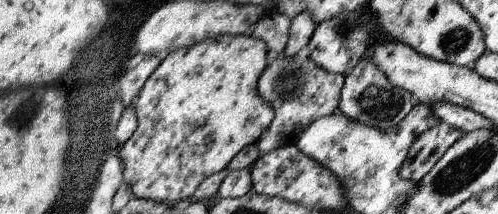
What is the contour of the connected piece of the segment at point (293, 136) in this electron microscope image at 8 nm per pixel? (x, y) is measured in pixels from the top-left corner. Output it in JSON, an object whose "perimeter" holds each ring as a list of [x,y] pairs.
{"perimeter":[[[309,48],[296,56],[285,55],[284,58],[277,58],[267,64],[266,72],[263,72],[258,81],[258,92],[266,100],[266,104],[273,107],[274,121],[257,143],[260,154],[265,155],[288,145],[296,146],[303,132],[315,123],[315,120],[338,111],[345,81],[345,74],[327,72],[322,65],[315,64]]]}

